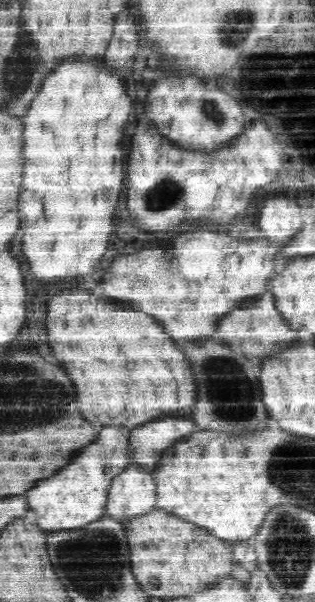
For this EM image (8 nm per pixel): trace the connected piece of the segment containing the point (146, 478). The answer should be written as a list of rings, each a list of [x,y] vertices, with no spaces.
[[[132,463],[112,484],[106,516],[126,523],[153,509],[157,509],[154,474]]]

